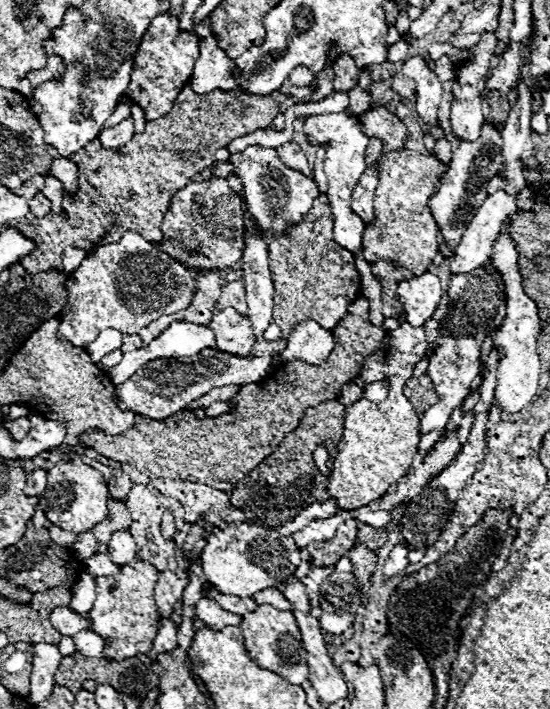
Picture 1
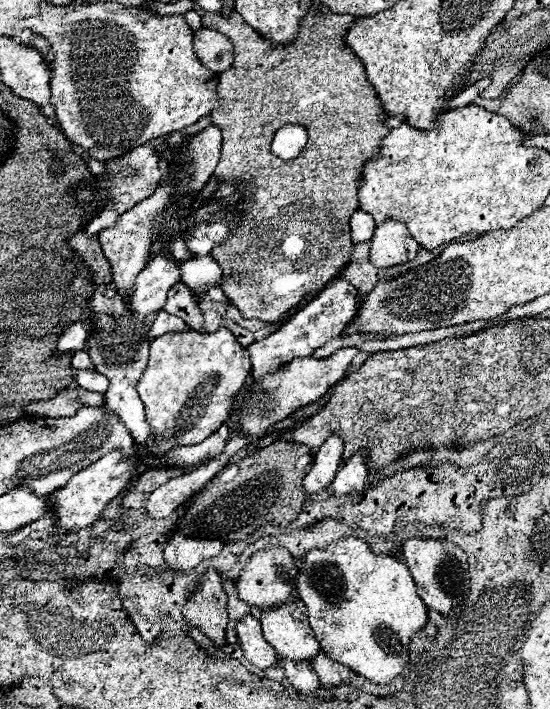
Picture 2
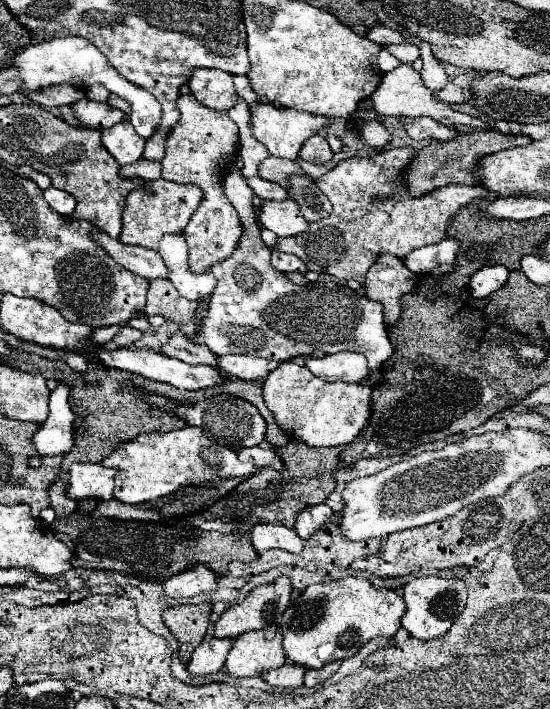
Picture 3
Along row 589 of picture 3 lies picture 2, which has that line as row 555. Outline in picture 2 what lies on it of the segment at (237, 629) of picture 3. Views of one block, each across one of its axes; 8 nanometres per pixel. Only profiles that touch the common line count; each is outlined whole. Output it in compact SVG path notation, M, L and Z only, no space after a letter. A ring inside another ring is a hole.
M274 546L274 548L266 548L262 552L256 552L246 568L242 570L242 574L238 576L236 582L236 592L240 596L240 600L244 600L248 606L258 606L258 608L278 608L280 604L286 604L292 596L296 596L298 584L296 584L296 576L298 576L298 568L294 564L292 554L286 548Z

